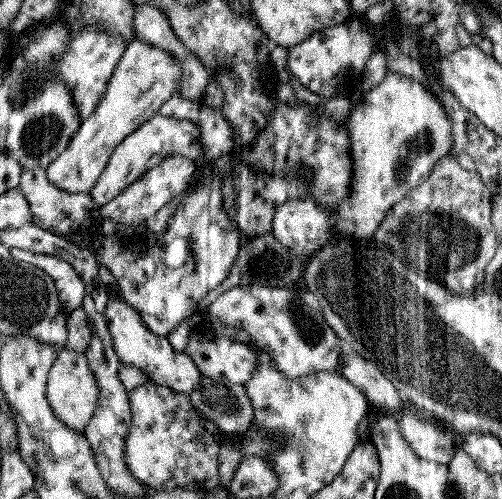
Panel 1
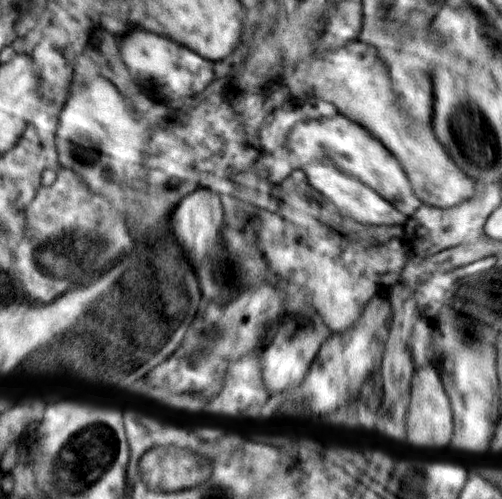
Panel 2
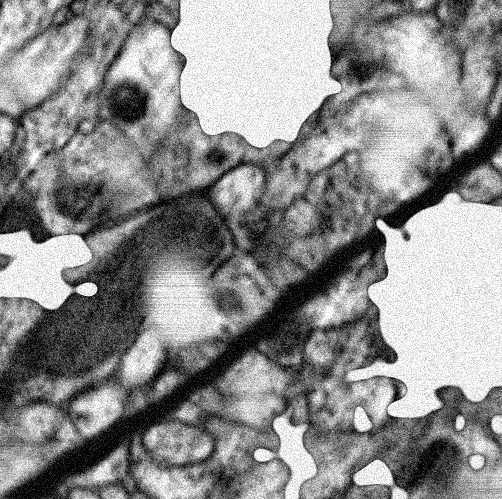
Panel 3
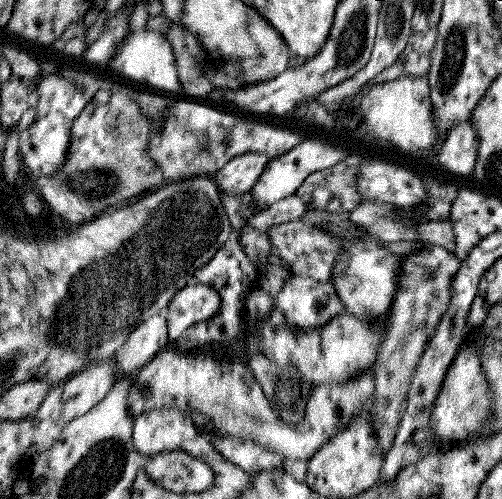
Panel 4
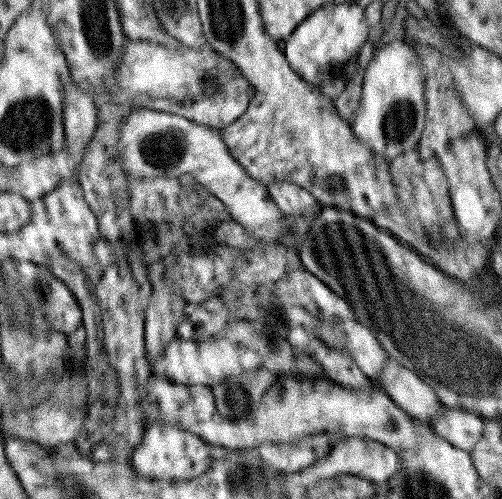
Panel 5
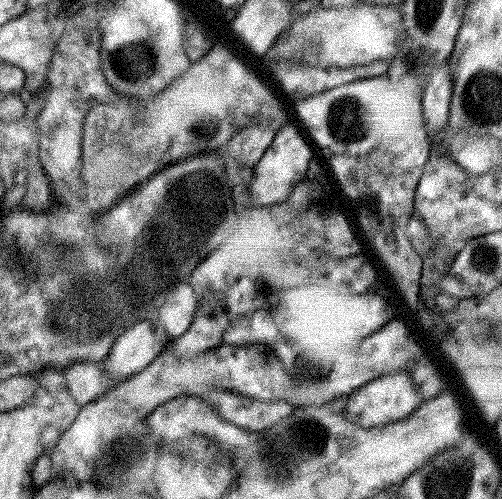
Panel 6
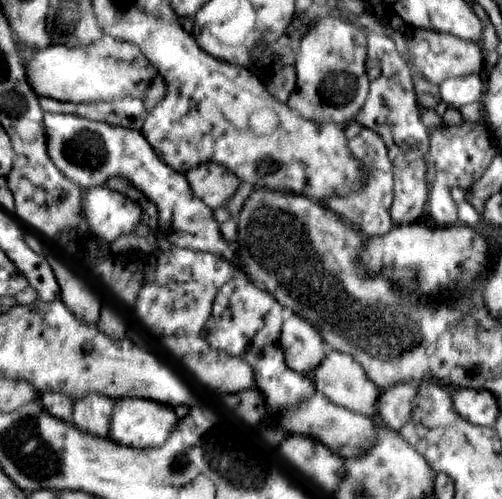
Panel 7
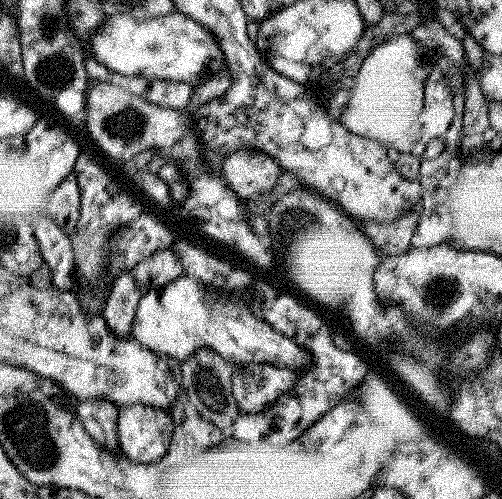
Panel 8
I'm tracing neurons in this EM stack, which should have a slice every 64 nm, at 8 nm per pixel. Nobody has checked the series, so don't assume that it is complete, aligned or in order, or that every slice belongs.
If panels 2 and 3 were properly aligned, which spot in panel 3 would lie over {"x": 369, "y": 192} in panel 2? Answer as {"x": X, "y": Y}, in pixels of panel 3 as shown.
{"x": 415, "y": 170}

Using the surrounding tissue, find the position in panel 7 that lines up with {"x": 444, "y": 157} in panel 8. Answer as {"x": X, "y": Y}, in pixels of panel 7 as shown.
{"x": 404, "y": 130}

